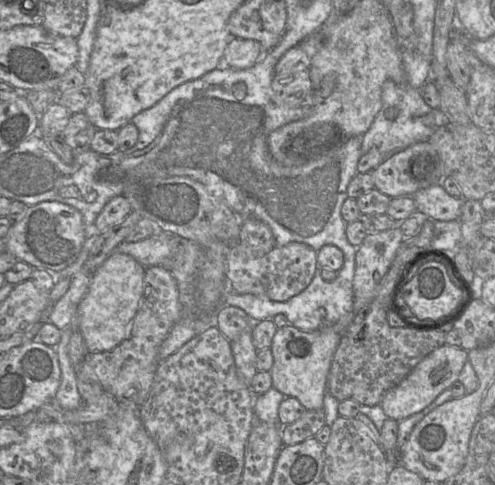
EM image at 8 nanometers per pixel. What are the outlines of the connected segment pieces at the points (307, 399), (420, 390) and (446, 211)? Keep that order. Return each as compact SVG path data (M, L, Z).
M351 312L337 323L314 331L303 331L291 324L279 328L270 347L273 355L273 366L270 370L272 387L286 397L295 397L307 410L323 410L331 361L354 316L355 312Z
M444 344L427 355L408 376L392 388L380 405L387 418L401 421L430 405L444 390L459 380L459 375L468 361L468 351L462 347Z
M440 184L420 189L411 197L414 199L416 209L432 220L460 219L463 198L449 195Z

